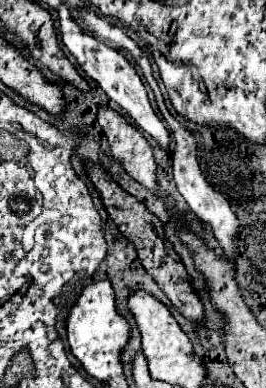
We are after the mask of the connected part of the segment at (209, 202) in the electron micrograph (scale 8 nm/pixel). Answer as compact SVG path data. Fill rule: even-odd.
M147 56L141 57L137 64L143 74L143 77L147 81L149 85L151 85L151 89L153 89L153 93L155 93L155 99L157 99L157 105L159 105L159 111L161 111L161 115L163 115L163 119L167 121L167 127L169 127L169 131L173 133L173 139L175 139L175 151L173 151L173 157L171 157L171 161L173 161L173 177L175 177L175 183L177 183L177 189L181 191L181 195L185 197L185 201L189 203L189 207L191 207L191 211L203 221L203 223L209 223L211 227L213 227L213 233L215 233L215 237L217 237L217 241L221 243L221 247L223 247L223 255L227 255L229 259L233 259L235 257L235 235L237 235L237 217L235 217L235 213L233 213L233 209L229 207L229 201L223 197L223 195L219 195L209 183L207 183L207 179L205 179L205 175L201 173L201 167L199 167L199 161L197 161L197 143L195 143L195 137L191 135L191 131L187 129L187 127L183 127L171 113L169 113L169 109L167 109L167 105L165 105L165 101L163 101L163 95L161 95L161 89L159 89L159 85L157 85L157 81L155 81L155 77L153 77L153 71L151 67L151 63L149 62Z

